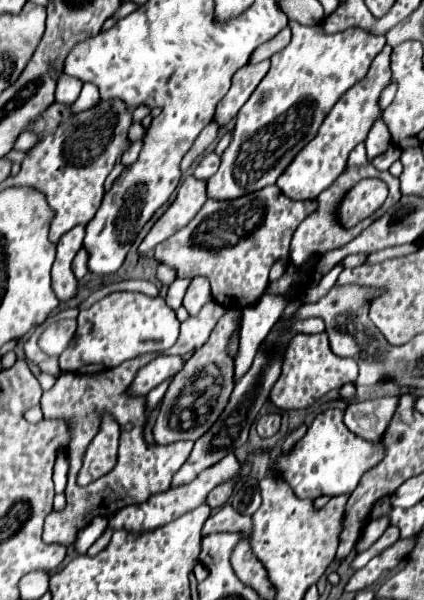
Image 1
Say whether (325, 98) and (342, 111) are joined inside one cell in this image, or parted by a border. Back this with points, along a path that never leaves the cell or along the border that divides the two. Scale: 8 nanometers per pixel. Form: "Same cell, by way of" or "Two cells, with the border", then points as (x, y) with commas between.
Two cells, with the border (313, 139), (317, 136), (321, 124), (323, 124), (329, 112), (331, 112), (333, 106), (343, 97), (343, 94), (364, 78)

